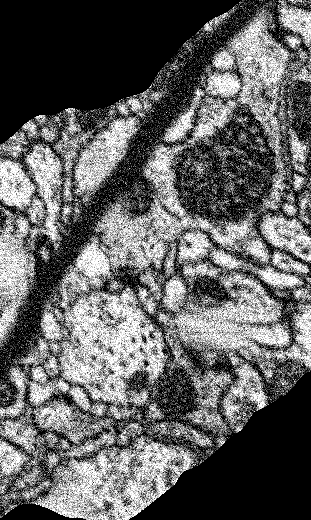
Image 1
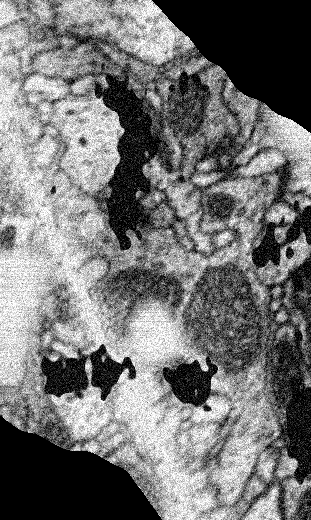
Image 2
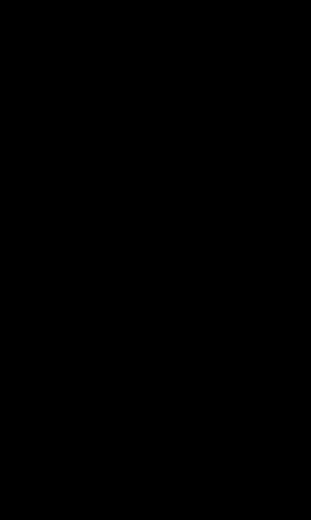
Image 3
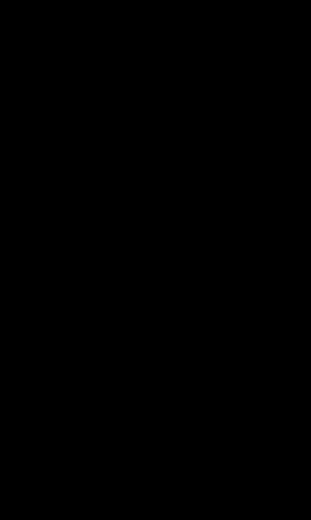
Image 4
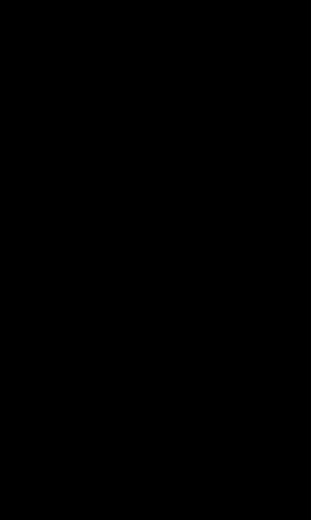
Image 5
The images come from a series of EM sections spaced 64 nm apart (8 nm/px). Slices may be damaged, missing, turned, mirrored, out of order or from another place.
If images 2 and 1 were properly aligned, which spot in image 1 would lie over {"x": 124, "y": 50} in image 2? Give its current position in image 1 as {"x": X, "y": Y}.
{"x": 112, "y": 448}

